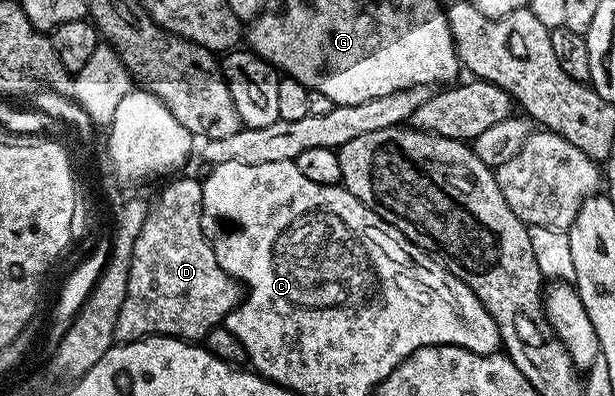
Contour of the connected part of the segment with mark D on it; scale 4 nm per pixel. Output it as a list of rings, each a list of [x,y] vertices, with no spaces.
[[[181,175],[179,178],[172,178],[167,181],[168,184],[160,192],[160,197],[148,209],[148,217],[142,226],[142,230],[138,234],[138,238],[134,242],[134,254],[130,264],[130,282],[126,286],[126,302],[122,302],[122,310],[118,314],[118,322],[114,326],[114,334],[117,341],[122,344],[129,344],[135,340],[142,340],[145,336],[175,336],[178,340],[186,340],[189,342],[203,341],[205,336],[210,334],[210,330],[221,327],[224,320],[232,311],[241,304],[242,301],[242,285],[240,281],[235,280],[232,275],[222,270],[222,266],[218,266],[218,258],[212,249],[212,241],[206,238],[206,234],[202,230],[202,190],[203,183],[199,179],[195,180],[192,176]]]

